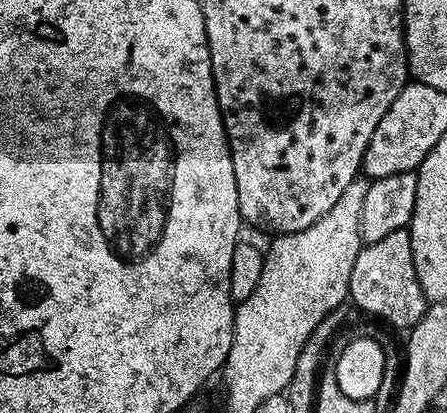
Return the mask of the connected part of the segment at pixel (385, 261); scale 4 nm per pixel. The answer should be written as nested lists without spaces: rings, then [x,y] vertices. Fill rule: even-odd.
[[[408,228],[394,230],[394,234],[386,234],[386,238],[361,247],[358,259],[354,261],[354,271],[350,273],[348,294],[351,303],[356,303],[362,311],[372,316],[381,316],[386,323],[396,328],[415,328],[424,317],[426,301],[418,274],[414,270],[412,234]]]

